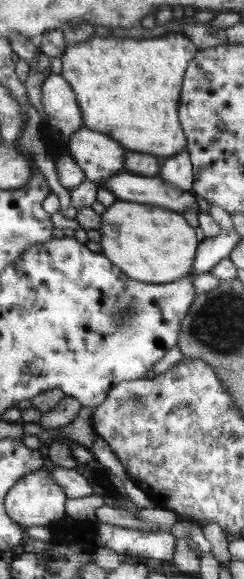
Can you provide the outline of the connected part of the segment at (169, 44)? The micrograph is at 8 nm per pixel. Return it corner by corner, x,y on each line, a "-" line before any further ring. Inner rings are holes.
169,31
153,40
90,37
79,45
68,45
57,63
57,69
75,91
84,127
112,136
127,152
151,154
158,160
164,160
176,157
188,147
183,124
179,121
178,108
187,65
198,52
196,43
175,31

